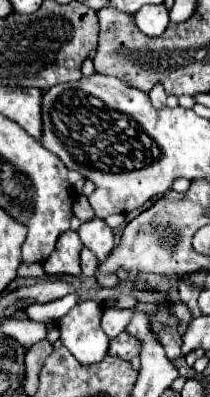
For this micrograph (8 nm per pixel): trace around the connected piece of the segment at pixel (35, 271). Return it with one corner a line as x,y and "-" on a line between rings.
21,263
18,268
20,278
43,278
44,275
45,272
41,264
26,265

